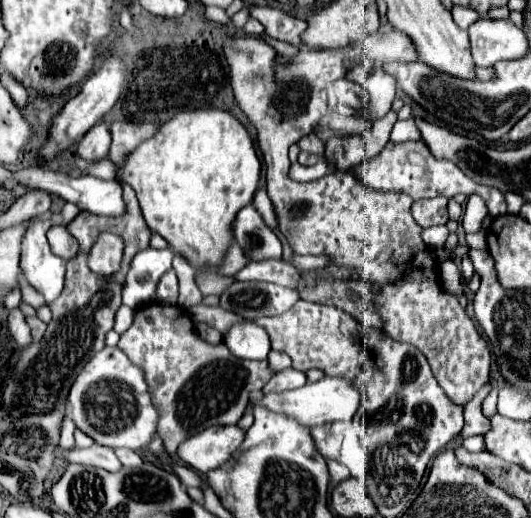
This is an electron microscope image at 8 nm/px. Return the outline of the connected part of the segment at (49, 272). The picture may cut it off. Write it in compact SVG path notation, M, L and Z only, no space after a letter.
M38 219L30 225L22 241L22 273L26 281L44 295L46 303L52 303L64 291L66 261L52 253L46 231L52 227L50 219Z

